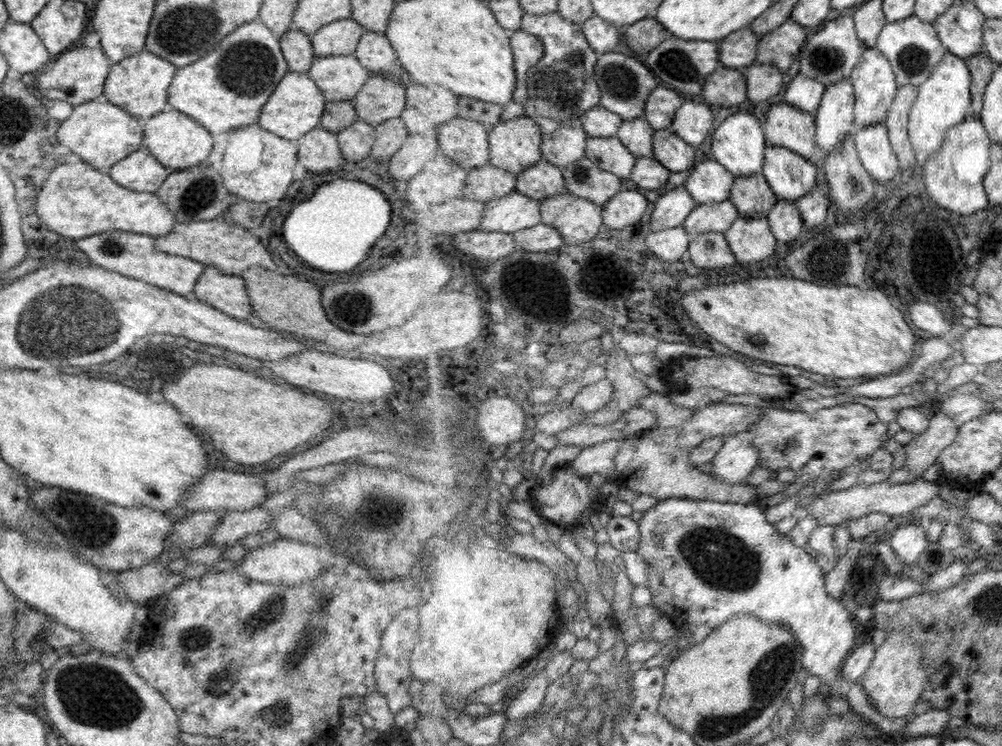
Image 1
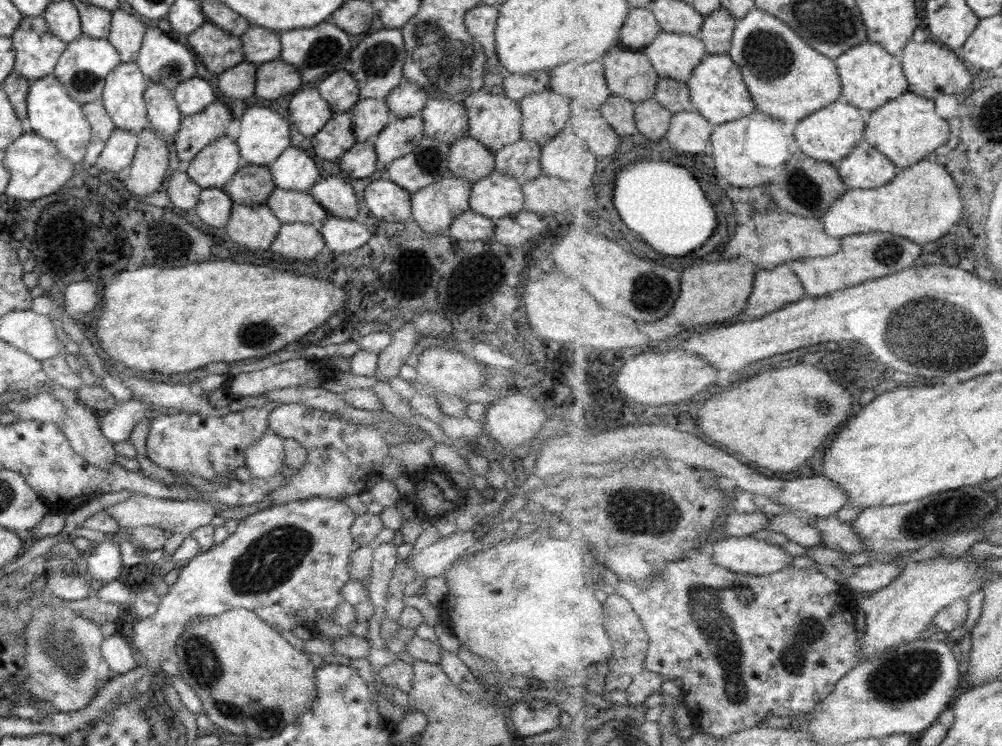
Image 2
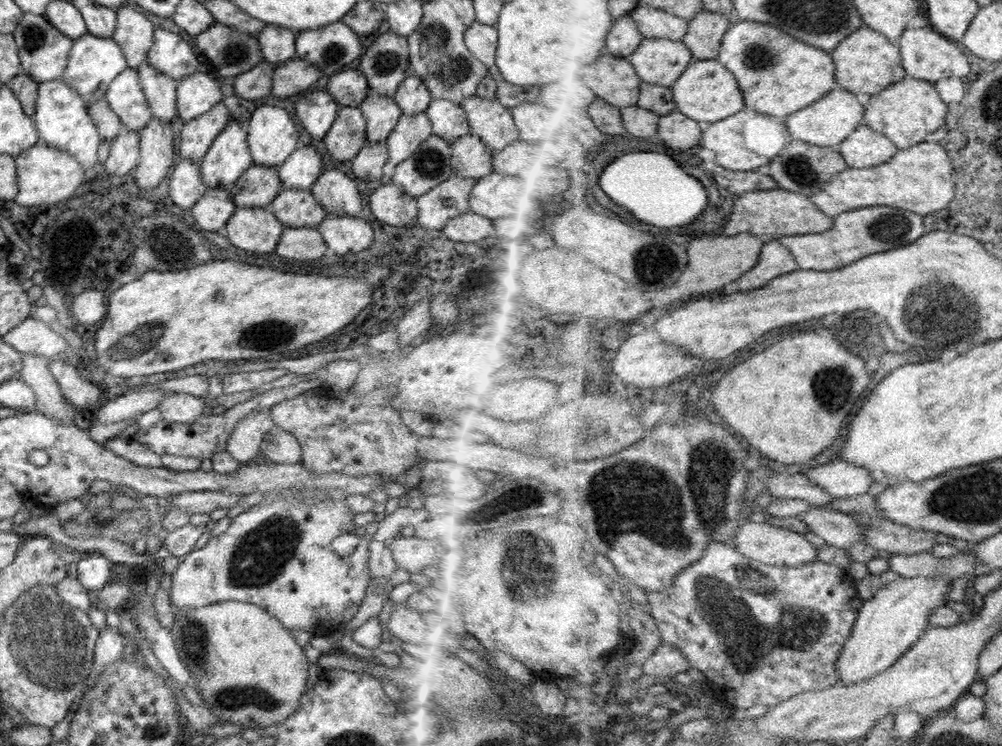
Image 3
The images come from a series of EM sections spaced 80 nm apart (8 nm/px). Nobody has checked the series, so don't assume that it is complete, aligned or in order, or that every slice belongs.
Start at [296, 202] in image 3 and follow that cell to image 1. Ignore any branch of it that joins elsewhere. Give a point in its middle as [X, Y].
[716, 217]

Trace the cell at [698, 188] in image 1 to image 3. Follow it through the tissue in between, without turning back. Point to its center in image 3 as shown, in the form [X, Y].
[301, 169]

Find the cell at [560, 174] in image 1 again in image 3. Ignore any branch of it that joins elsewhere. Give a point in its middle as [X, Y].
[470, 158]

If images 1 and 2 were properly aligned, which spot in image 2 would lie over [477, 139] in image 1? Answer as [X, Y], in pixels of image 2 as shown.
[530, 119]

